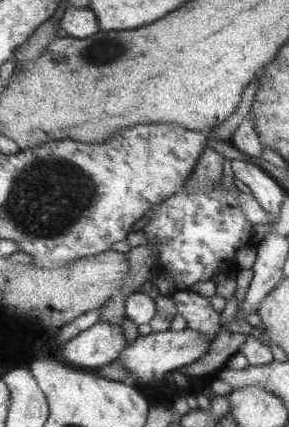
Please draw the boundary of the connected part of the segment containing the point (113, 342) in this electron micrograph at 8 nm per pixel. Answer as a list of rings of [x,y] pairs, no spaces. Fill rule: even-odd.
[[[98,320],[95,325],[67,341],[55,353],[69,366],[94,370],[118,359],[127,345],[126,340],[121,322]]]

